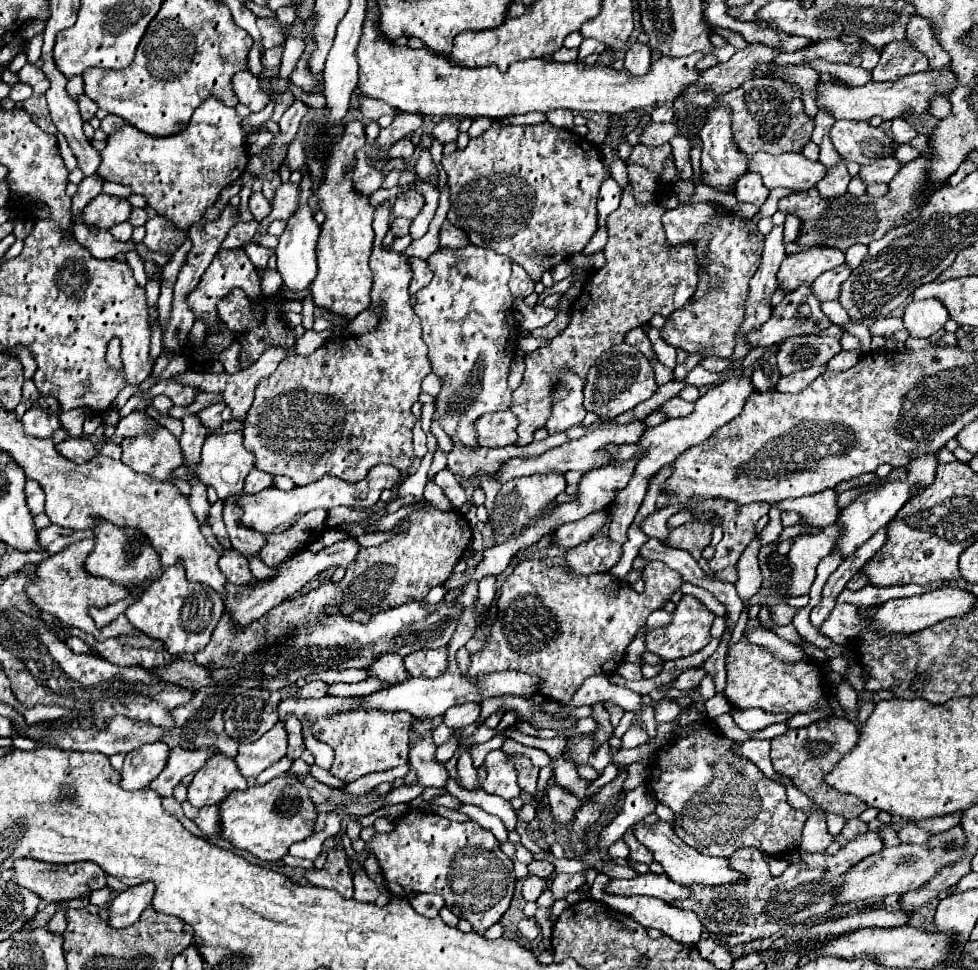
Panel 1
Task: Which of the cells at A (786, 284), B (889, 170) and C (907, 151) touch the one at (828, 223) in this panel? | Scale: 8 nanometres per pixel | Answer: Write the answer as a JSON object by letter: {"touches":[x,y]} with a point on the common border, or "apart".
{"A":{"touches":[824,247]},"B":{"touches":[895,173]},"C":{"touches":[912,160]}}

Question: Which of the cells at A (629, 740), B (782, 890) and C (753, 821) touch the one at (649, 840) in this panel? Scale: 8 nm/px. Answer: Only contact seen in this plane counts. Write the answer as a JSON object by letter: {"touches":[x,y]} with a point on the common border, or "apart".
{"A":"apart","B":{"touches":[723,883]},"C":{"touches":[693,847]}}

